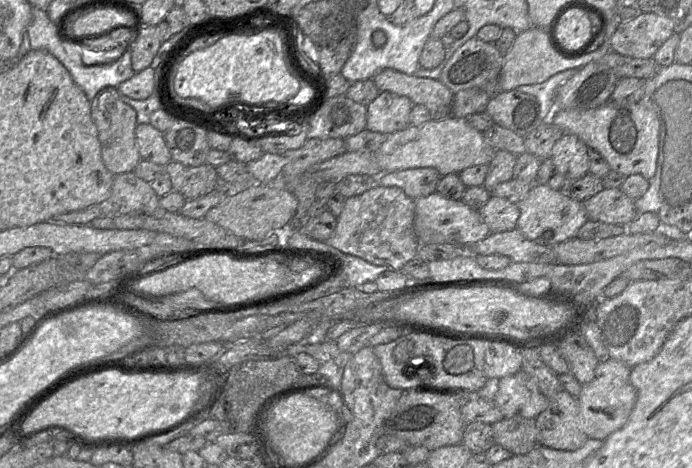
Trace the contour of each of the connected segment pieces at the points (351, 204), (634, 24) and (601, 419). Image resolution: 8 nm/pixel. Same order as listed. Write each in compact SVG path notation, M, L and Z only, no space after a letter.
M378 184L360 195L349 197L337 217L334 234L326 242L342 253L402 271L404 265L417 256L420 246L415 232L414 200L398 187Z
M640 11L633 19L619 23L610 48L633 58L653 58L673 33L672 19L657 12Z
M609 359L598 363L592 381L582 385L578 400L582 428L588 439L605 440L627 423L637 400L637 392L630 381L630 367Z

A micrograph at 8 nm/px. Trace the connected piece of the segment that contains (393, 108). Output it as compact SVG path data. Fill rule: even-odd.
M380 92L367 106L366 129L392 134L410 125L409 114L413 103L405 96Z

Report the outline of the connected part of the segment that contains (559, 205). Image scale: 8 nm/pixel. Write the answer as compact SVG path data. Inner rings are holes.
M535 183L529 193L518 202L520 217L517 229L533 242L553 246L576 238L579 229L589 219L583 202L553 190L548 184Z

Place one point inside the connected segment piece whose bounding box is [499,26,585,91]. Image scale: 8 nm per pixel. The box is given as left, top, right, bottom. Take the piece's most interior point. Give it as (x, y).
(532, 59)

